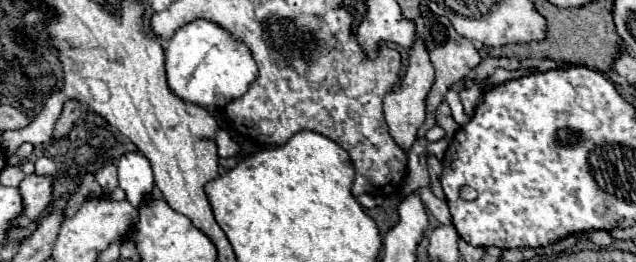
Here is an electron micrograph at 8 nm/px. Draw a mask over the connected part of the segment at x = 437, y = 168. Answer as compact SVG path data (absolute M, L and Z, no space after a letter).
M430 155L428 157L428 173L430 173L430 187L432 187L432 191L434 191L434 195L436 197L444 197L444 191L442 191L442 187L440 187L440 173L442 173L442 163L434 157L434 155Z

